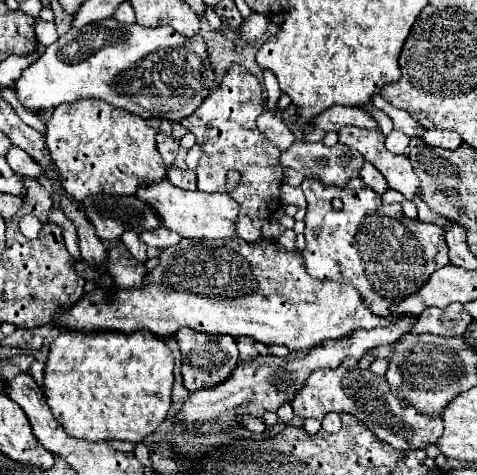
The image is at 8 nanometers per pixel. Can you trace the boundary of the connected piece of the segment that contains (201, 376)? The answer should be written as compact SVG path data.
M180 328L176 332L176 342L178 342L180 352L182 352L184 386L190 392L210 388L218 382L224 382L232 374L232 370L236 368L238 348L236 348L236 338L232 338L232 336L224 336L224 334L212 336L212 334L196 332L196 330L190 330L190 328Z

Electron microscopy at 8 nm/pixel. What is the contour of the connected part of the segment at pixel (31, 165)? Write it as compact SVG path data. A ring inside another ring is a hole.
M10 146L8 154L6 154L6 160L10 164L10 168L18 174L18 176L28 176L28 178L38 178L42 176L42 170L40 166L28 158L28 154L24 150L20 150L18 146Z

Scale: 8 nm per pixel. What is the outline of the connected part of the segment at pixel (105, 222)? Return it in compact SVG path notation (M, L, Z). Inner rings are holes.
M94 194L82 204L100 240L118 240L124 230L136 230L140 234L162 226L152 206L138 196Z

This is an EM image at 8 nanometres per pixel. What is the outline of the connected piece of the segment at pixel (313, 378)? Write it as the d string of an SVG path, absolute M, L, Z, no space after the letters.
M324 368L316 370L308 376L304 386L296 392L296 398L292 400L294 414L298 418L318 418L322 420L328 412L350 412L356 418L360 418L380 440L388 442L392 448L400 450L416 450L426 448L428 444L436 442L442 436L442 418L424 416L416 408L408 406L408 402L402 402L396 398L388 382L384 378L376 378L370 370L360 368Z

